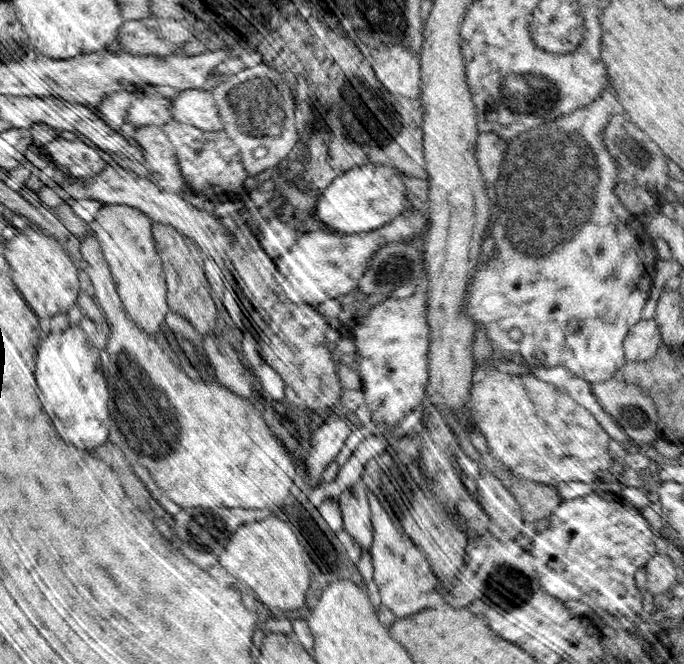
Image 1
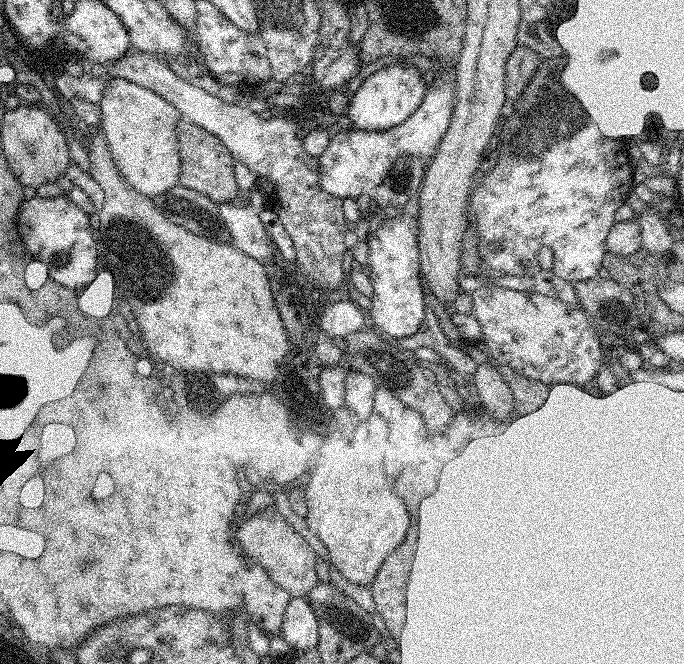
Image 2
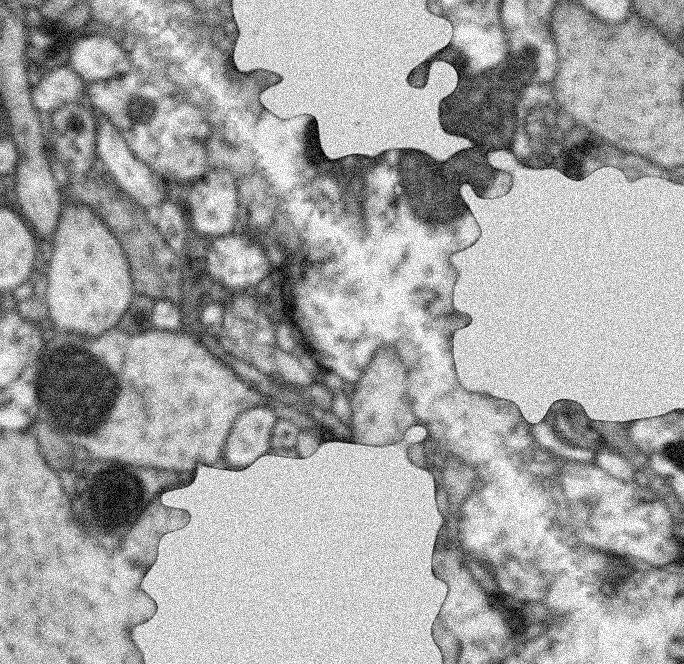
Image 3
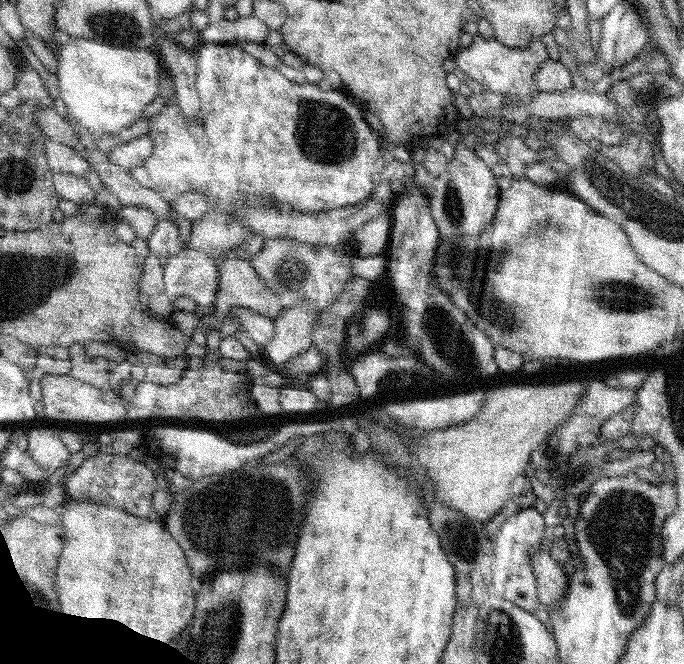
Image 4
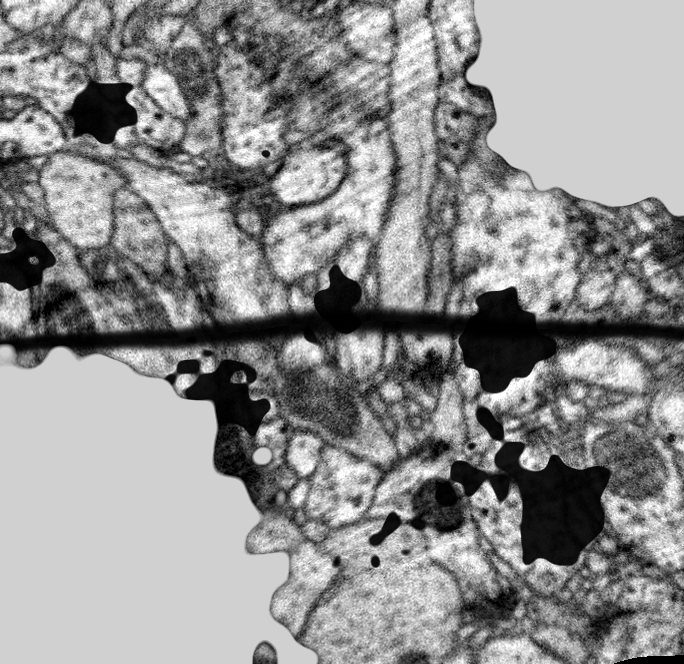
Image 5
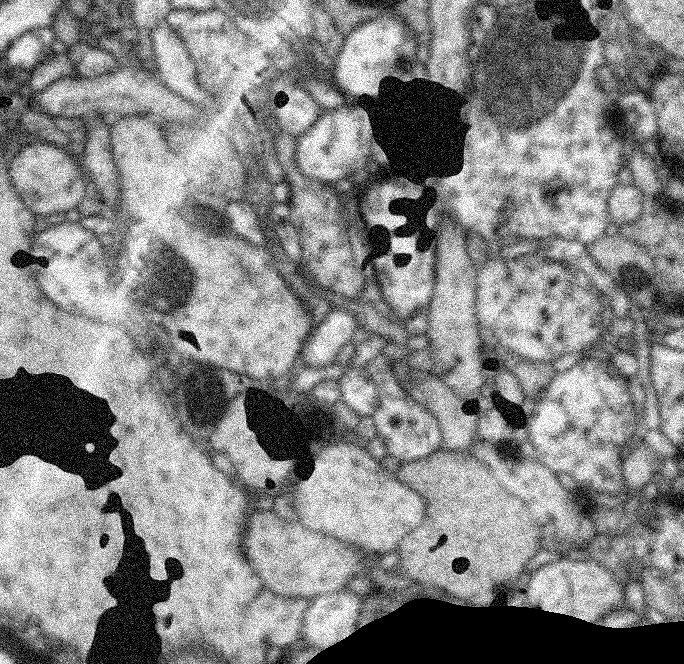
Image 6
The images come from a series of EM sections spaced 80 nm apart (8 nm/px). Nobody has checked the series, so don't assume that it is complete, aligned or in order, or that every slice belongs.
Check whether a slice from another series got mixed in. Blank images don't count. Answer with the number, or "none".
4

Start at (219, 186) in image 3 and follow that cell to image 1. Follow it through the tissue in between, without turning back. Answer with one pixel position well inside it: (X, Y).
(277, 237)

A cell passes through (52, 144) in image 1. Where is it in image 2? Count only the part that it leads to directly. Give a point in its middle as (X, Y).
(97, 33)

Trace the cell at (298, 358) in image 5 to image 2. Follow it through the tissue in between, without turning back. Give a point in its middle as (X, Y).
(341, 319)

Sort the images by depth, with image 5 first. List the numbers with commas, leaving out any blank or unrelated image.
5, 2, 1, 6, 3

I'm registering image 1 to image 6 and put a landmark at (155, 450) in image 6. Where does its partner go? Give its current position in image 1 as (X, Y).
(149, 586)

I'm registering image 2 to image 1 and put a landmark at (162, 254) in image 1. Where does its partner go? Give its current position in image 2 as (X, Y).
(183, 144)

